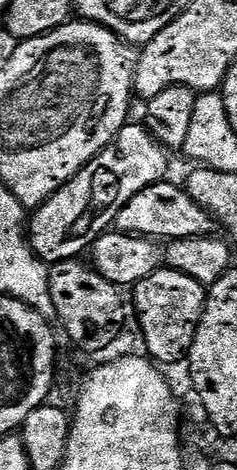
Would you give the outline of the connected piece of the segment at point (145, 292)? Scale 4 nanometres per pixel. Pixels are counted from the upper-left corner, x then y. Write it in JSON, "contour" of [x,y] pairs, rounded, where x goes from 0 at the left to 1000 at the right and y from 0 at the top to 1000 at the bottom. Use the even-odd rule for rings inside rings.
{"contour":[[[709,570],[662,574],[637,587],[620,587],[603,598],[557,611],[561,643],[553,634],[553,651],[578,657],[578,685],[595,691],[595,719],[612,726],[624,760],[650,772],[679,770],[747,770],[785,760],[806,740],[806,732],[823,723],[823,706],[840,698],[840,681],[857,672],[857,655],[865,653],[869,611],[840,606],[823,596],[806,596],[806,587],[772,587],[772,579],[738,579]]]}

